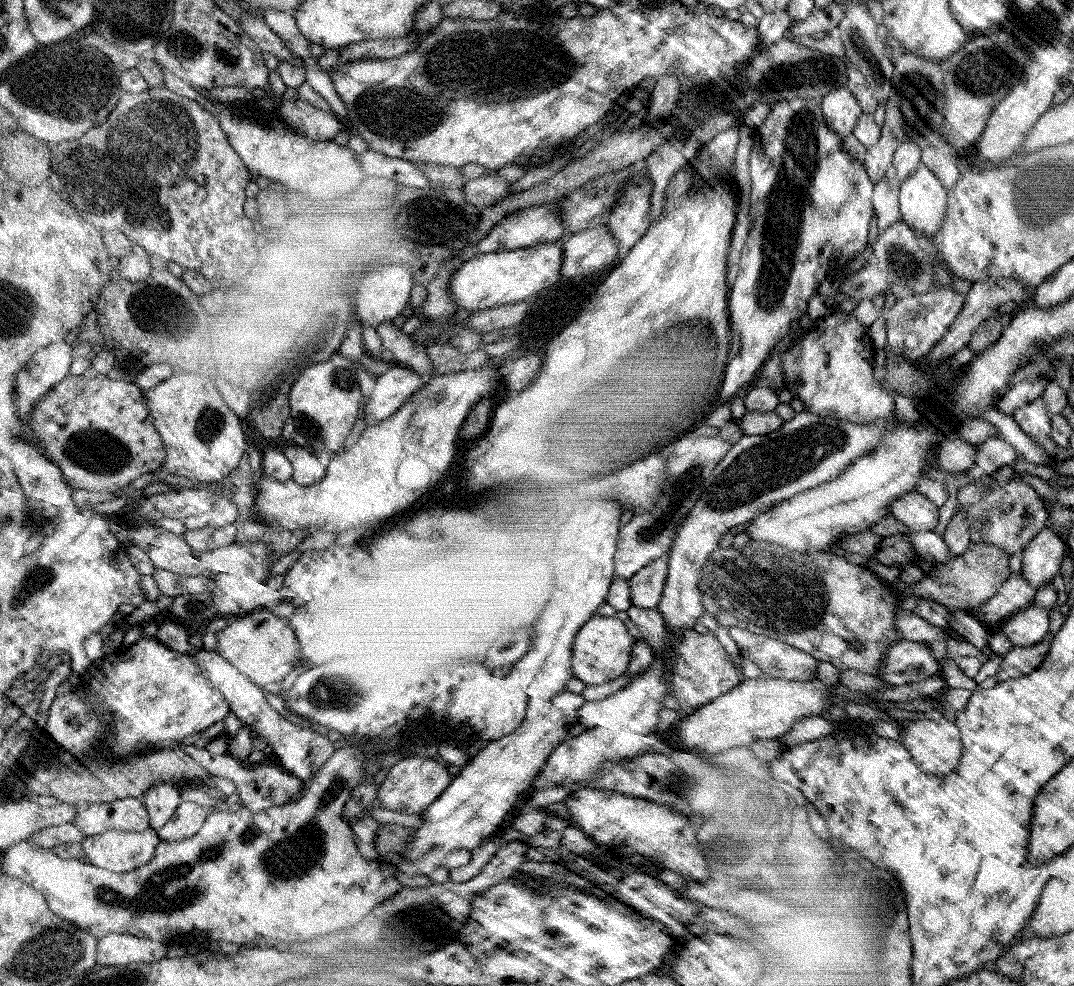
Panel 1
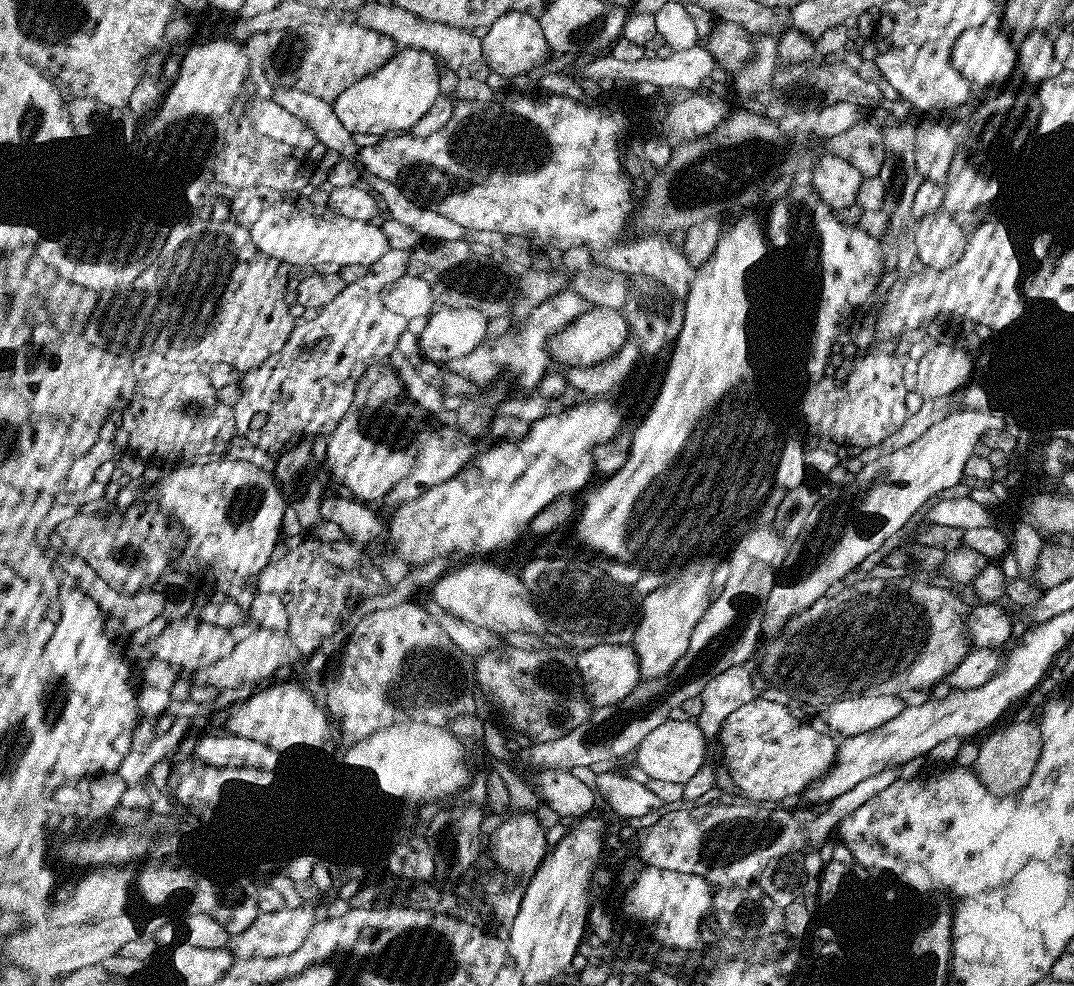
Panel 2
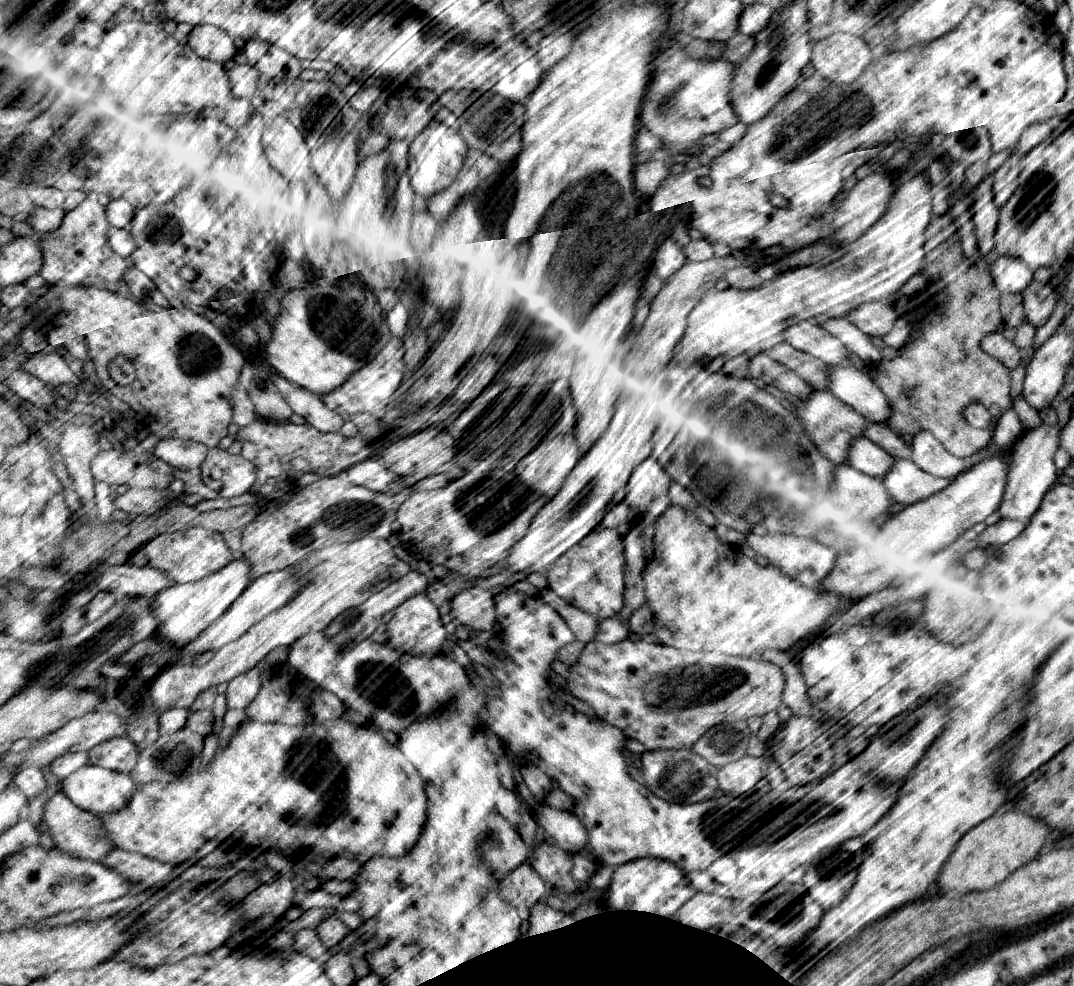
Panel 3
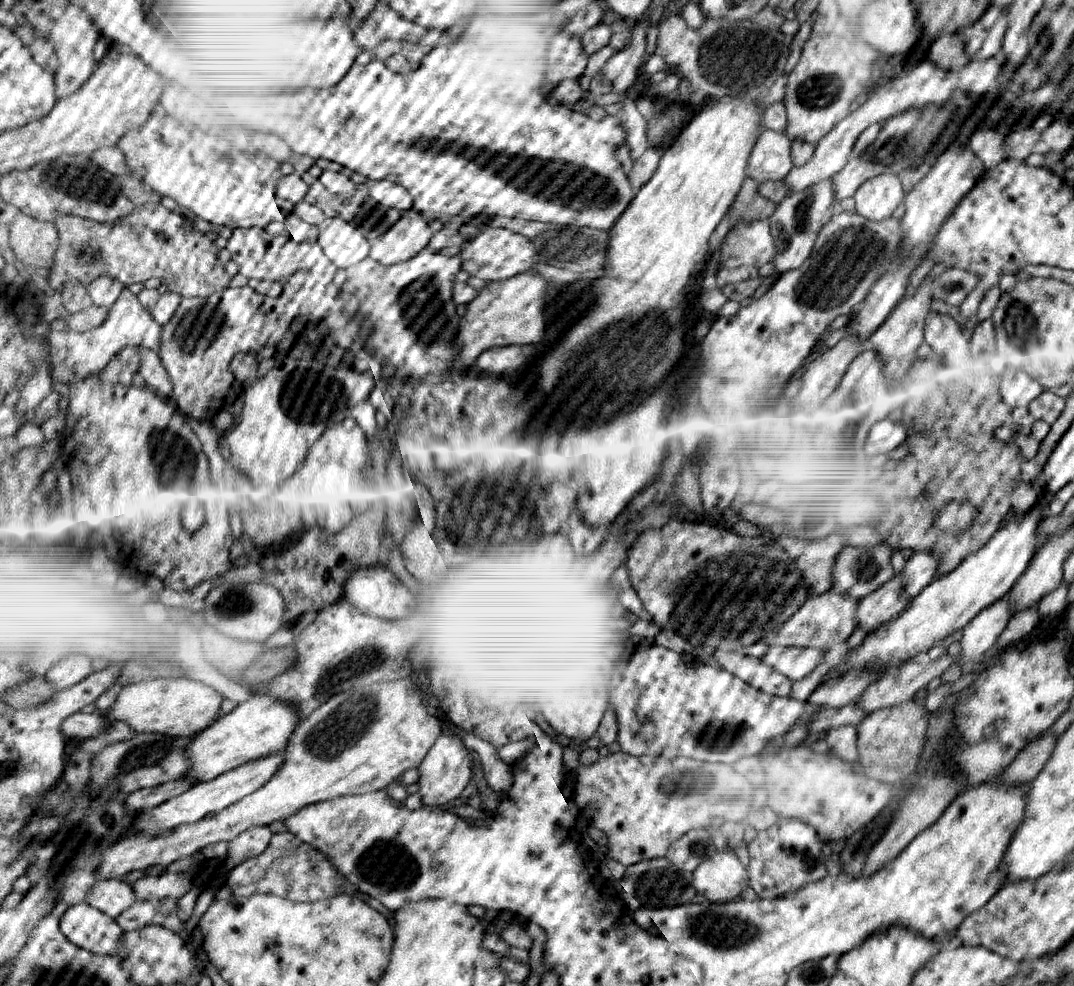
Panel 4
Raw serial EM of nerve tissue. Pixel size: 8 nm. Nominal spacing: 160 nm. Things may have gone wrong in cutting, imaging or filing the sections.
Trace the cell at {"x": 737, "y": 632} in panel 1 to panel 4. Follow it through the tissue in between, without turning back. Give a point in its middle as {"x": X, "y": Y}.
{"x": 756, "y": 673}

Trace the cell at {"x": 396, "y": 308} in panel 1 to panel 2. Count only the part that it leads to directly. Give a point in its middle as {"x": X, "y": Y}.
{"x": 455, "y": 332}

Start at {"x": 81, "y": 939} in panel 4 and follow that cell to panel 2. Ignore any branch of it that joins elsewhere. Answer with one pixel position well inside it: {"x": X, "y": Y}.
{"x": 187, "y": 966}

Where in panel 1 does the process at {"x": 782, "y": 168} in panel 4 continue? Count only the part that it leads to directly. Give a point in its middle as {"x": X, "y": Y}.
{"x": 841, "y": 111}

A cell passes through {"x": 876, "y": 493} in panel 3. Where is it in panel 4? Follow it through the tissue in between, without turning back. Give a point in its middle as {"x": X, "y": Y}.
{"x": 825, "y": 620}

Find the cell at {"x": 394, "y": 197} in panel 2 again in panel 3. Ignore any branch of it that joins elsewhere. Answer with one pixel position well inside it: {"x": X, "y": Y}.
{"x": 269, "y": 58}

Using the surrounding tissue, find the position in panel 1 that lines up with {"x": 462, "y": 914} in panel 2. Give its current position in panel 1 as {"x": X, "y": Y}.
{"x": 334, "y": 823}

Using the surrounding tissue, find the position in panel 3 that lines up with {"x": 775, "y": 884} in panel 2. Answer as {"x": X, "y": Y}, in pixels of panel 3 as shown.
{"x": 718, "y": 734}

